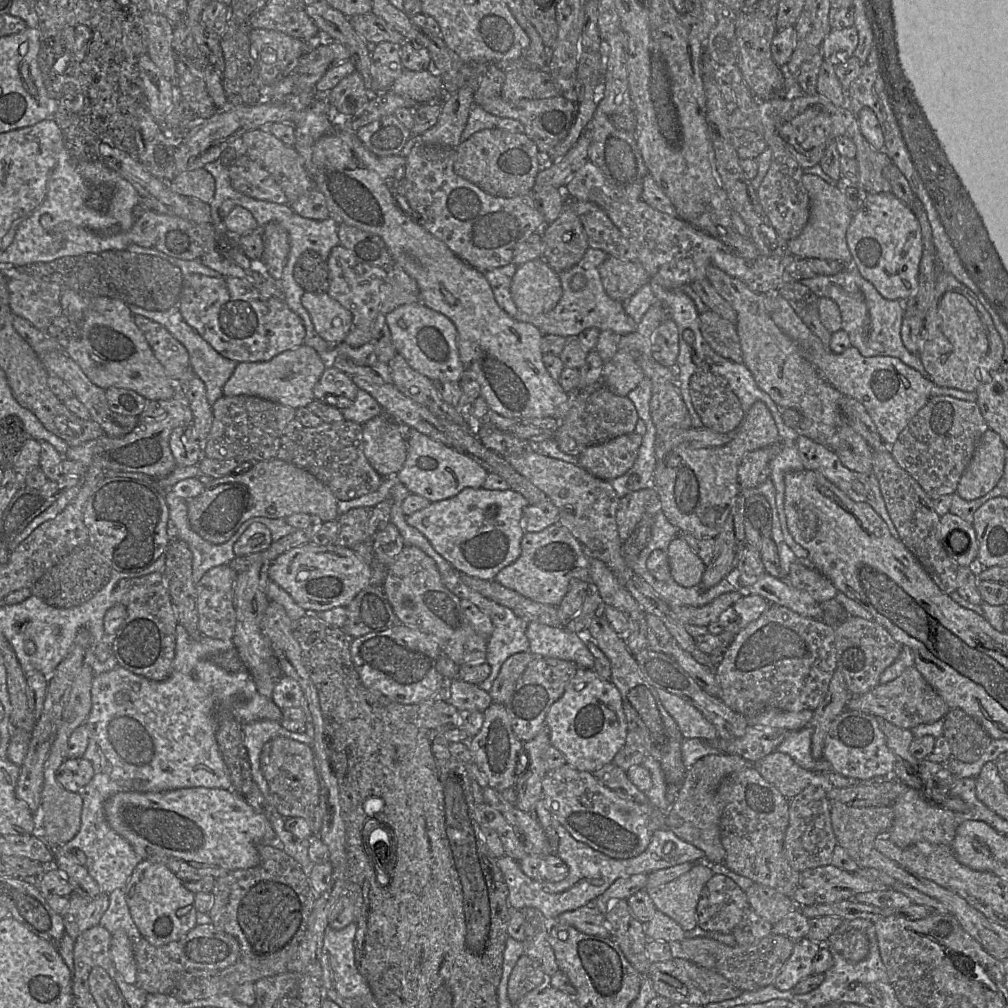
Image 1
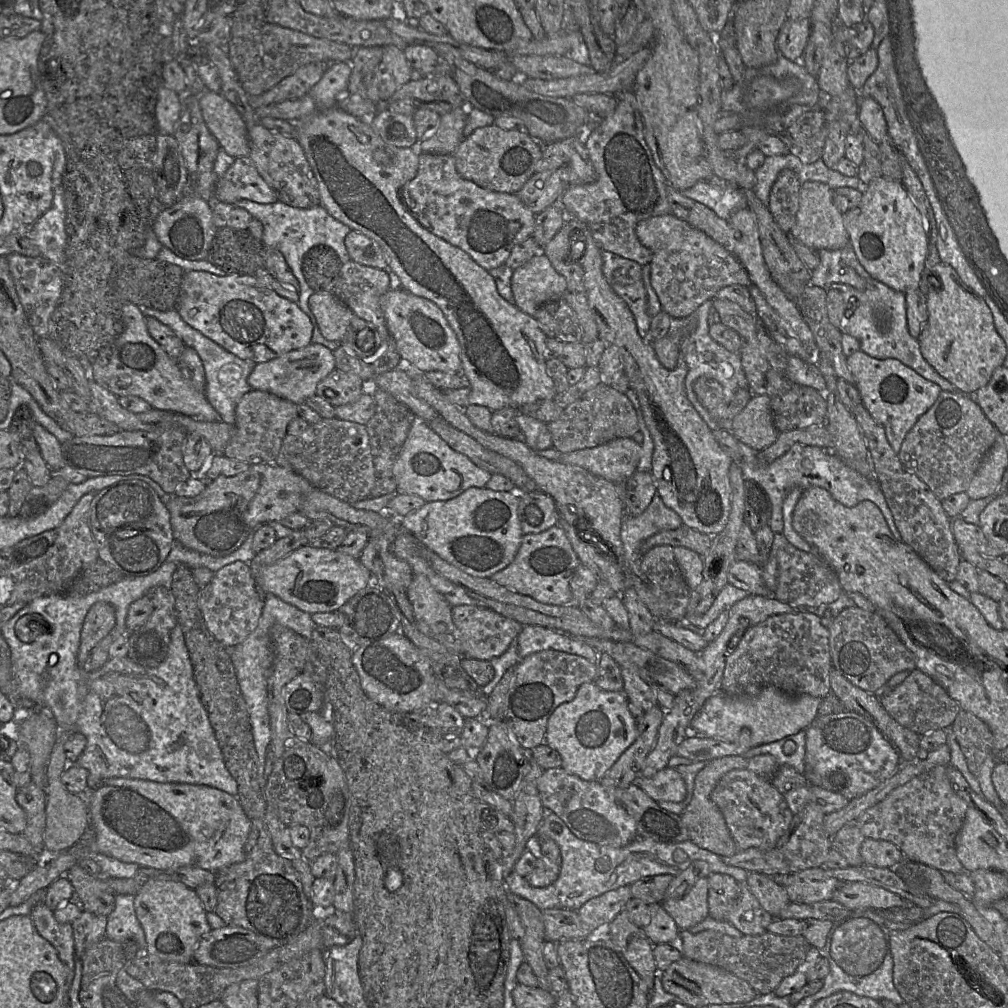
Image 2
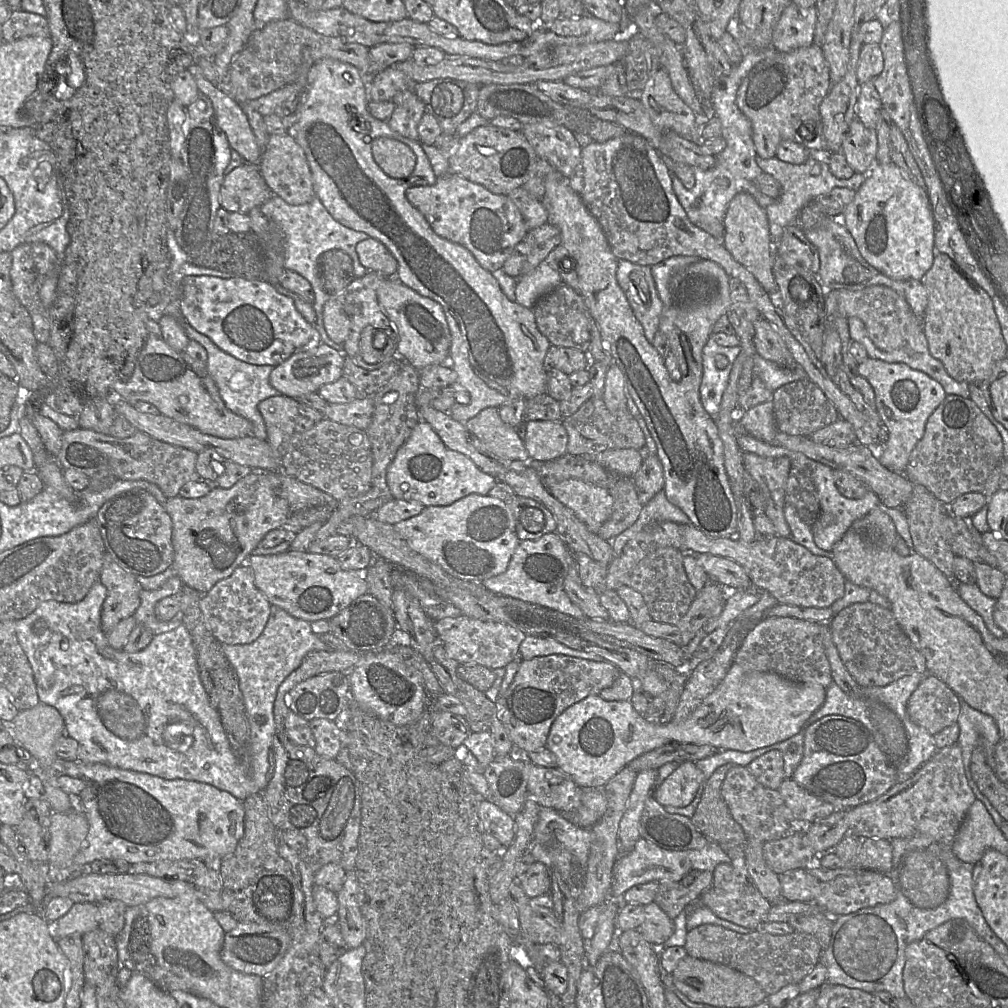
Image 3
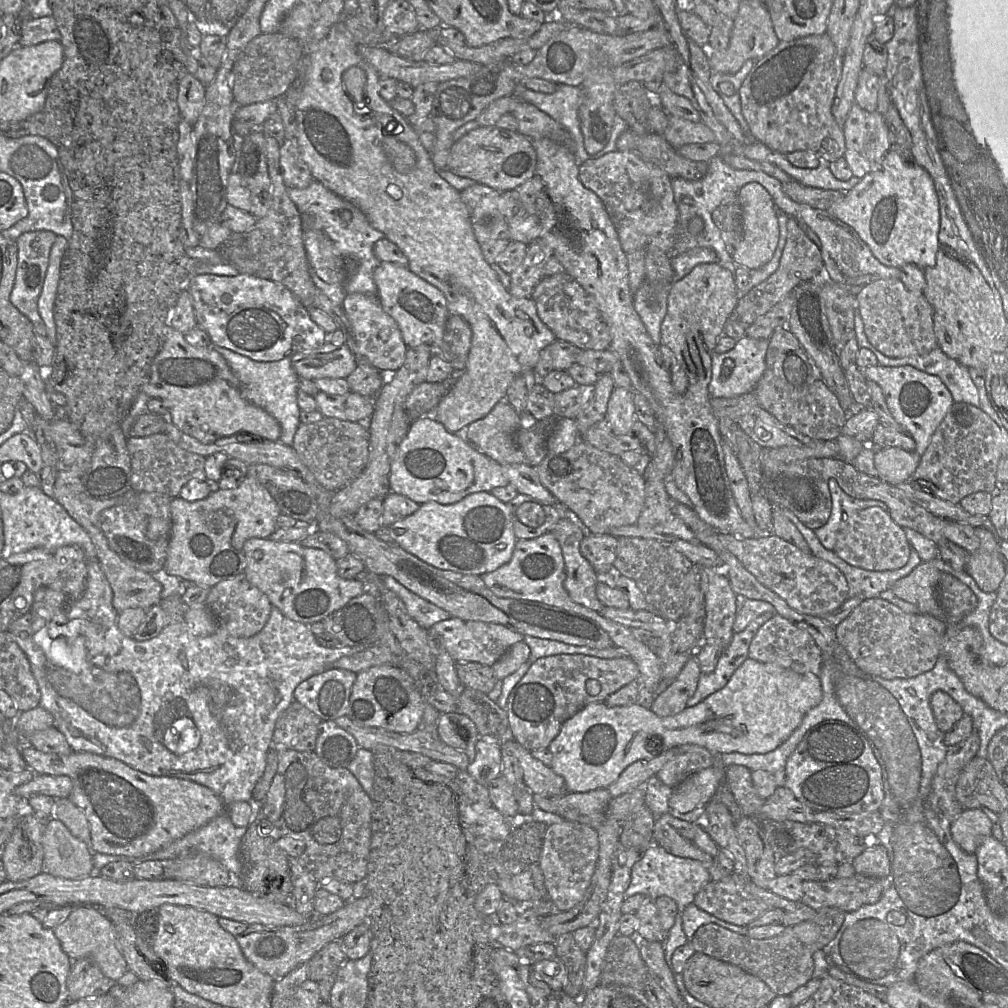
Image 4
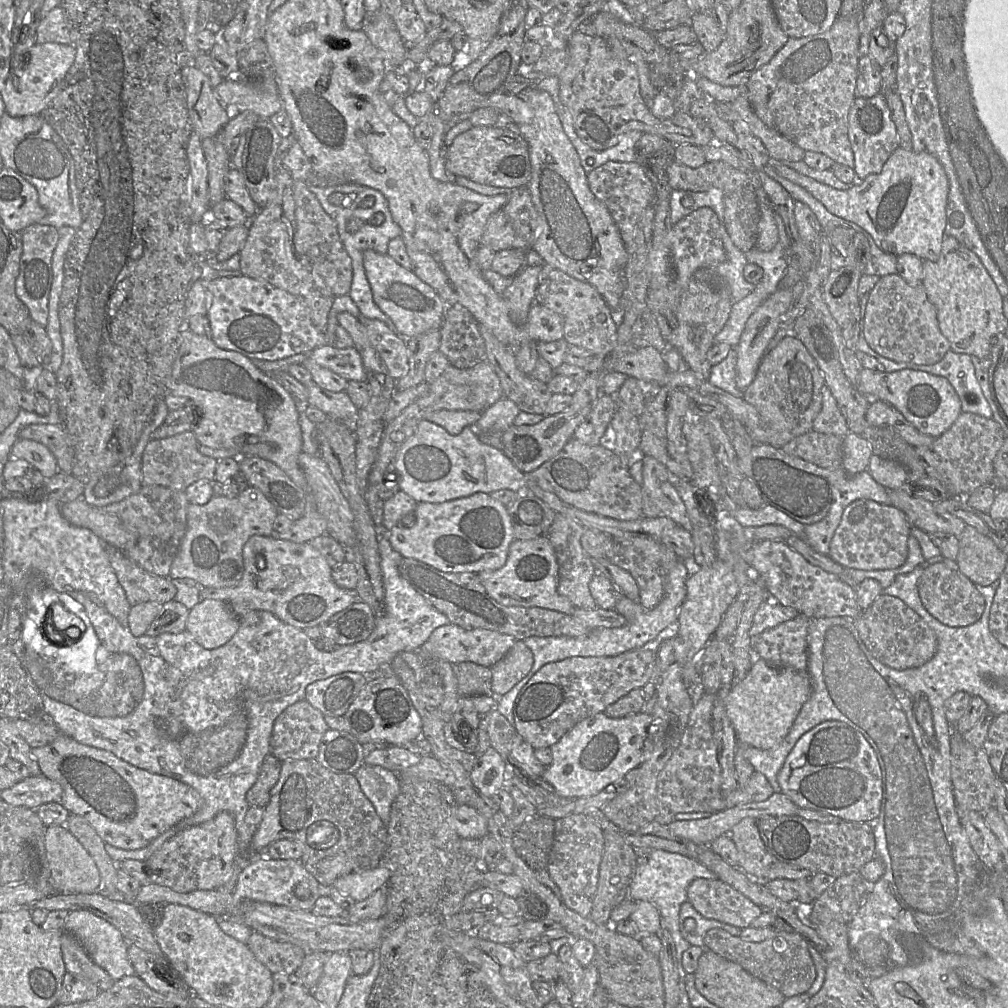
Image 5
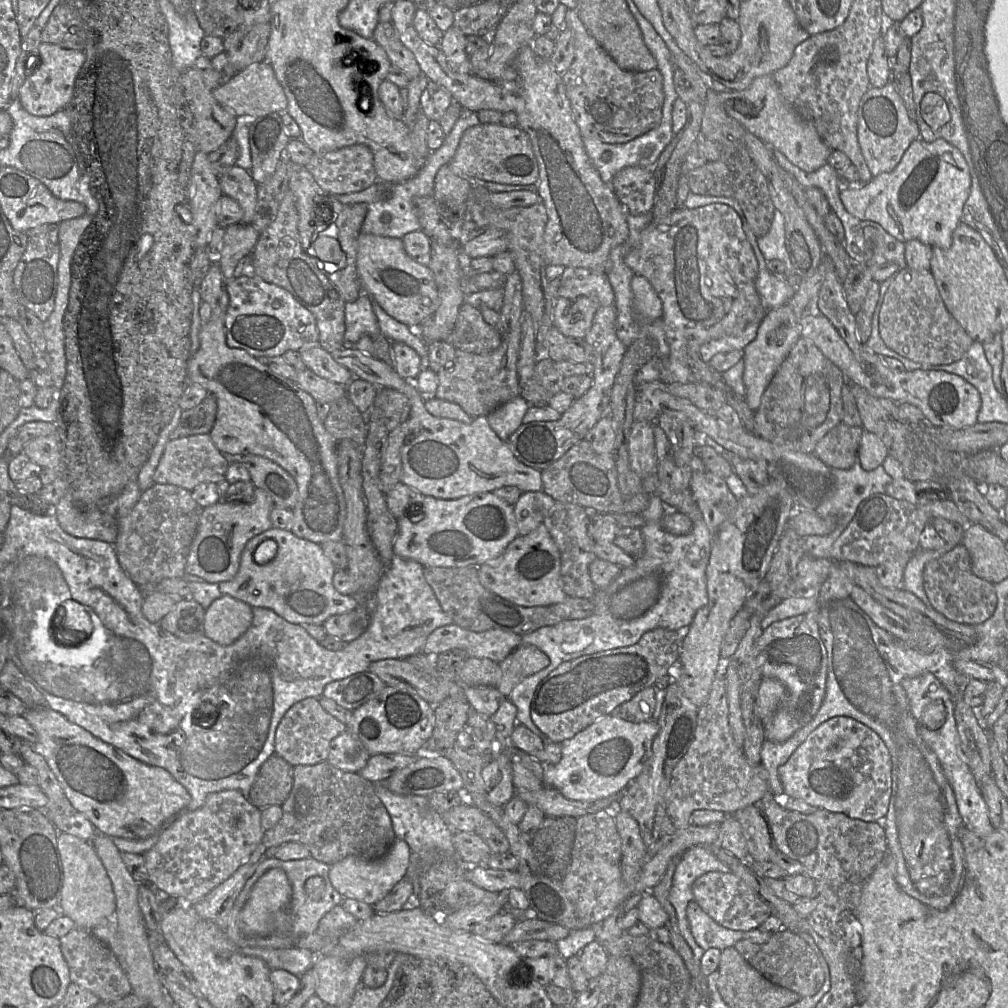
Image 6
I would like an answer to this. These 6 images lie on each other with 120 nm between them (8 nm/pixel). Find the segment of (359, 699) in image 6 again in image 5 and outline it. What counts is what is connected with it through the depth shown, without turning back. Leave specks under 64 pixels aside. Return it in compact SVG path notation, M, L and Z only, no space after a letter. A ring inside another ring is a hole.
M343 672L309 684L305 700L324 716L344 716L368 681L357 672Z

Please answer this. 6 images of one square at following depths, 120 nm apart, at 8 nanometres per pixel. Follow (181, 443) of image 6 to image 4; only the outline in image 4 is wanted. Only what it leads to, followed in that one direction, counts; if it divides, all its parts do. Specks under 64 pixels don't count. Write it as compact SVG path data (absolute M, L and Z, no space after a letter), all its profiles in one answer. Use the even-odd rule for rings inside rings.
M164 432L149 437L127 438L131 459L131 488L134 492L150 492L178 498L181 489L191 480L206 481L206 458L180 448Z

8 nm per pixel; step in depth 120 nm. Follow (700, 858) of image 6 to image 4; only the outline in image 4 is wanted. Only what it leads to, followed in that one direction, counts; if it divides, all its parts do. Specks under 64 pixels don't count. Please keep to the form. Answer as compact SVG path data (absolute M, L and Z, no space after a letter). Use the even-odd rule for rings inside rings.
M650 845L641 859L631 869L631 881L625 891L625 898L635 894L643 894L649 899L648 901L654 901L660 896L668 896L677 904L675 922L662 942L665 951L665 960L668 964L674 951L688 942L688 938L684 934L682 927L684 909L689 904L694 904L695 896L709 881L711 881L709 871L701 862L675 856L657 845Z

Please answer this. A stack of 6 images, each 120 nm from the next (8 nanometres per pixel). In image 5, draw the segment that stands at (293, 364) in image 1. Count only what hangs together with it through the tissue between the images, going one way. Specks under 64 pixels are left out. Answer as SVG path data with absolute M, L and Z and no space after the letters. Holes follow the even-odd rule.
M327 343L312 350L307 356L318 365L335 372L347 381L367 381L362 357L354 347L337 348Z

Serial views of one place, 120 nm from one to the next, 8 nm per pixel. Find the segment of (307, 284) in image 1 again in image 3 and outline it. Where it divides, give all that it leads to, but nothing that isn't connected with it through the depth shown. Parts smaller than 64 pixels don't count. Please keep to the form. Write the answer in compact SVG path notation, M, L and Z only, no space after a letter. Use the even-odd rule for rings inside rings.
M332 249L322 253L318 264L321 285L331 296L341 294L355 278L352 259L341 250Z

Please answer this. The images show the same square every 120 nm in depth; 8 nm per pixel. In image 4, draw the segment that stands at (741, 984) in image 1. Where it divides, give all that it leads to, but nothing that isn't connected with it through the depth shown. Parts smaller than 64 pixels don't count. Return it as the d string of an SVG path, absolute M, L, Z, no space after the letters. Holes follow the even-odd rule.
M823 907L816 910L814 918L786 926L779 935L766 939L751 938L709 923L700 926L689 942L695 952L733 964L758 977L776 995L790 995L813 978L813 954L823 950L833 940L844 922L845 915L846 912L836 907Z

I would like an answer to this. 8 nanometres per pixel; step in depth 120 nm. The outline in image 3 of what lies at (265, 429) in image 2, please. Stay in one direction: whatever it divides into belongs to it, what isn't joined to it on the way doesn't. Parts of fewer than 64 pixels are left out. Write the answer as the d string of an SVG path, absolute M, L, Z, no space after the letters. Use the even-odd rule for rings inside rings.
M277 395L266 398L258 404L258 410L264 420L266 427L266 440L272 449L279 453L280 459L287 451L290 439L295 432L297 418L300 416L298 411L298 401L298 399Z

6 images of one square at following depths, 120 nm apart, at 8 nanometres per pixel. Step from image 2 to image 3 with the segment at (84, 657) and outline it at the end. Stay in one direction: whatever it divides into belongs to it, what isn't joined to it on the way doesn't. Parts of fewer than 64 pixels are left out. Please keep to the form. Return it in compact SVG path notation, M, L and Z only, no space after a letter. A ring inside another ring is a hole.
M105 551L99 579L107 588L101 610L101 627L108 634L123 619L133 616L143 590L136 576L117 564Z

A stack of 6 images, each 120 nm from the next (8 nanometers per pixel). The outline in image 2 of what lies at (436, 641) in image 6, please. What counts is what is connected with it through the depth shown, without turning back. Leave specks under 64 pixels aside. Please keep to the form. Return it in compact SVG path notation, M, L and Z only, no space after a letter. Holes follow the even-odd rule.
M458 605L452 608L452 618L460 631L463 646L463 657L490 661L501 656L518 637L523 625L506 618L484 606Z

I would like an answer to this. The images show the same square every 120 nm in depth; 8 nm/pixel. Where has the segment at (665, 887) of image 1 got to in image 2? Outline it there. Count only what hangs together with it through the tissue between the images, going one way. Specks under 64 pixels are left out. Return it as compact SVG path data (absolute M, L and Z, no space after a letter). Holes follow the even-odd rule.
M708 877L699 879L682 898L664 899L662 907L674 919L680 930L689 930L708 914Z

